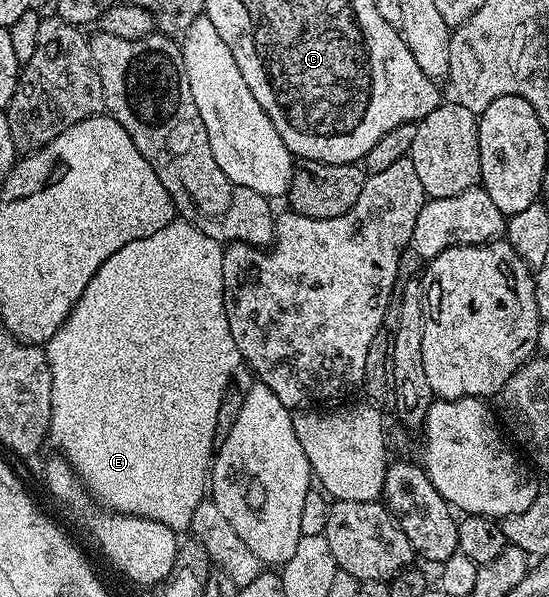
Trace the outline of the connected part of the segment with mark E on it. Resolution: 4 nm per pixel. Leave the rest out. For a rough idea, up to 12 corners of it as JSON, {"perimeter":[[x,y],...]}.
{"perimeter":[[222,244],[111,253],[43,350],[47,439],[188,532],[243,363]]}

